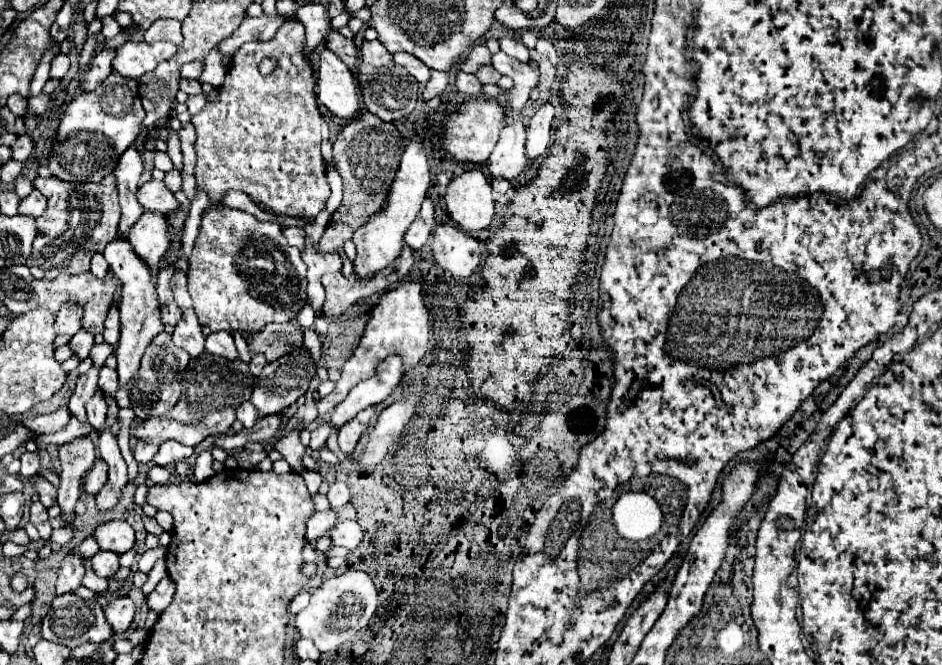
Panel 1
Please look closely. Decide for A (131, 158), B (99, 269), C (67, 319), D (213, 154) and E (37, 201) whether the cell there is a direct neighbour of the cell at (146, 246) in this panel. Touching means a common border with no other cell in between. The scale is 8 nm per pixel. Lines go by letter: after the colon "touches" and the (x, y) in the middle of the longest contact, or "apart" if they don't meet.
A: touches (135, 224)
B: apart
C: apart
D: apart
E: apart

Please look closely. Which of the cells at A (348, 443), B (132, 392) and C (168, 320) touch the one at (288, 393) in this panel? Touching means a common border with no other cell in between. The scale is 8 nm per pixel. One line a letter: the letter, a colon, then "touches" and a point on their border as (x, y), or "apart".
A: apart
B: apart
C: apart

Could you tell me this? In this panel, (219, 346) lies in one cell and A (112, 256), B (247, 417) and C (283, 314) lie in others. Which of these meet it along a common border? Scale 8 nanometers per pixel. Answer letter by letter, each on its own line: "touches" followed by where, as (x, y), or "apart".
A: apart
B: apart
C: touches (222, 330)

